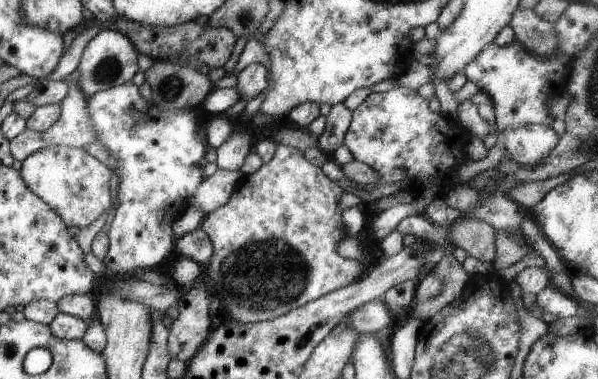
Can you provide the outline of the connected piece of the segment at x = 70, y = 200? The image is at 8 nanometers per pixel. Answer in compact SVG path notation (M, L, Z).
M53 145L36 150L21 161L18 173L21 180L24 180L25 186L35 196L44 200L67 228L75 226L75 228L81 229L91 224L110 205L109 178L111 178L112 172L82 148Z

